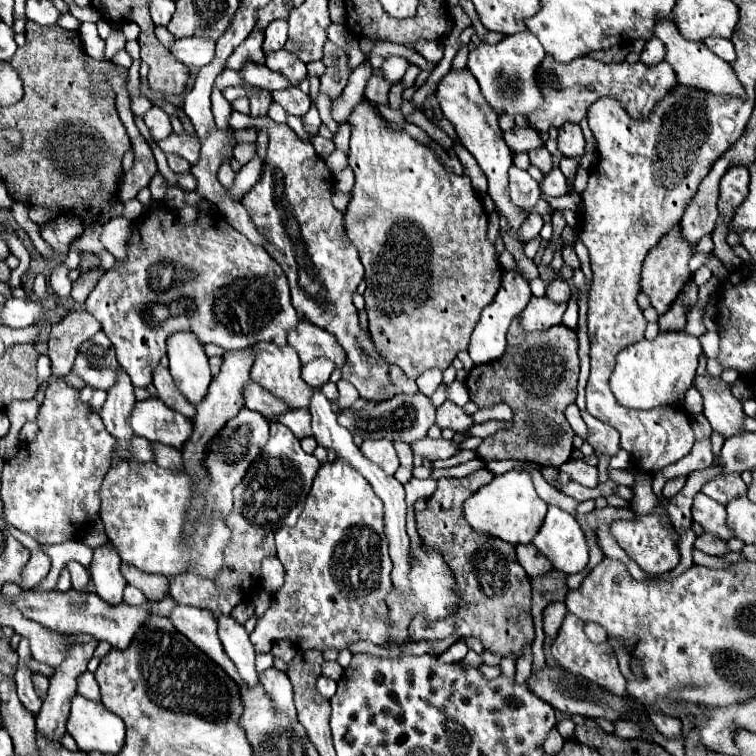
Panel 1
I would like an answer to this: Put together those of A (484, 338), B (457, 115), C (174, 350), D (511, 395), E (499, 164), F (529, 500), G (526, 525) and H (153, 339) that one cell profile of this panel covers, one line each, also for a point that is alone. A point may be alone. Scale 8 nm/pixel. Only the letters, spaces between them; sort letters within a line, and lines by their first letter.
A
B E
C
D
F G
H

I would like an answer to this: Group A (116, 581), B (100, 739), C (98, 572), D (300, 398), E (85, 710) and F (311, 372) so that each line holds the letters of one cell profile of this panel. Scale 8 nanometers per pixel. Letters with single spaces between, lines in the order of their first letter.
A C
B E
D
F

